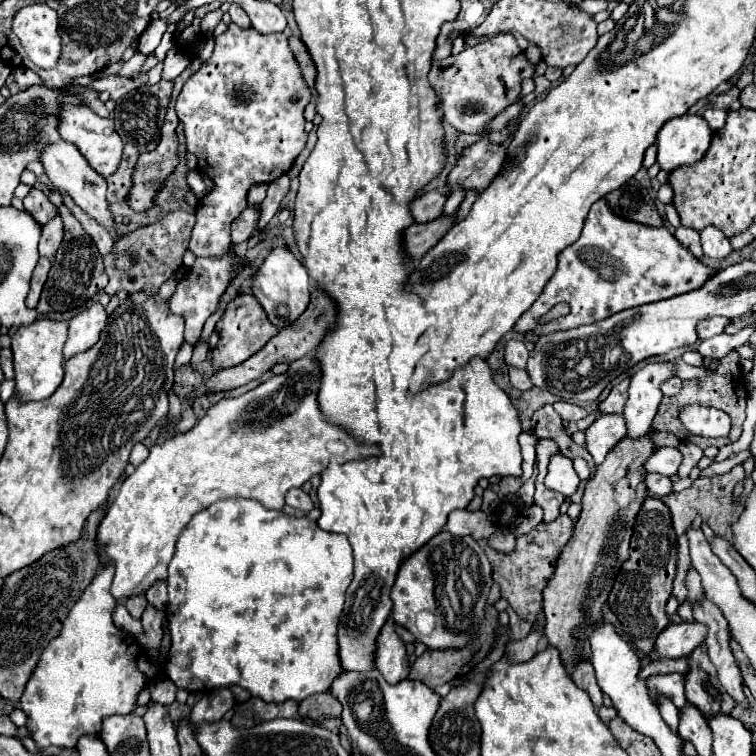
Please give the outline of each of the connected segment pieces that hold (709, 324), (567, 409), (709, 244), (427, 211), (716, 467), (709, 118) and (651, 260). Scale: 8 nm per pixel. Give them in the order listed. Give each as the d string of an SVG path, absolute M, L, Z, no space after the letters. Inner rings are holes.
M715 317L715 319L707 319L707 321L699 323L699 339L709 339L715 335L721 335L729 323L731 323L731 319L723 319L723 317Z
M557 401L553 403L553 409L559 413L561 419L565 421L579 421L579 419L585 419L587 417L587 411L579 405L573 405L573 403L567 403L567 401Z
M707 227L701 231L701 245L703 245L705 257L717 259L717 261L723 261L733 251L729 239L723 233L719 233L715 227Z
M441 187L441 189L429 191L429 193L421 195L421 197L417 197L417 199L409 205L415 223L429 223L429 221L441 217L443 203L445 203L445 195L447 195L447 189Z
M743 451L743 453L735 455L735 457L729 457L729 459L721 461L721 463L711 463L707 469L703 469L703 471L701 471L701 477L713 477L713 475L729 473L729 471L731 471L735 465L739 465L747 455L749 455L749 451Z
M707 109L703 117L705 117L705 121L709 123L709 127L711 127L713 131L717 131L717 129L723 127L725 117L727 117L727 111L721 111L721 109Z
M599 199L585 219L581 237L559 253L555 275L549 279L533 307L515 323L513 331L523 337L529 331L541 337L553 331L597 323L623 309L699 289L711 275L713 271L681 247L665 225L647 227L629 221L615 215L605 199ZM557 303L567 303L571 311L551 319L547 325L537 325L537 319L549 313Z

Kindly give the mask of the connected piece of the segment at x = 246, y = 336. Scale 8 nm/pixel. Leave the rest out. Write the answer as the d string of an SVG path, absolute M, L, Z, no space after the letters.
M237 295L233 301L229 301L223 319L217 323L217 331L221 335L221 341L217 347L213 347L213 363L219 369L235 367L247 361L251 355L261 351L275 333L279 333L279 329L269 323L267 313L253 295Z

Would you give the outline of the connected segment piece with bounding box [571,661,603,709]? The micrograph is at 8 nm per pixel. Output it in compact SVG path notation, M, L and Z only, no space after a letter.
M589 661L579 663L579 665L575 667L575 671L573 671L571 677L573 677L573 683L575 683L579 689L583 689L583 691L591 697L595 709L603 707L603 691L601 691L599 685L597 685L595 671L593 671L593 665L591 665Z

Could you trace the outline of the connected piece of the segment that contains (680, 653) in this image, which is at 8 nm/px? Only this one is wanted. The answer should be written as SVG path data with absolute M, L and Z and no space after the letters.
M669 623L657 637L655 653L669 659L687 657L705 641L705 635L707 627L703 623Z

